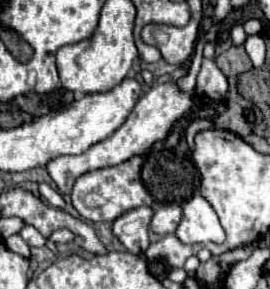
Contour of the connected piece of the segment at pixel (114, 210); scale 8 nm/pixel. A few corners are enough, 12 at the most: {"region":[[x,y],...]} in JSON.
{"region":[[142,158],[82,174],[72,206],[92,222],[114,222],[150,206]]}

